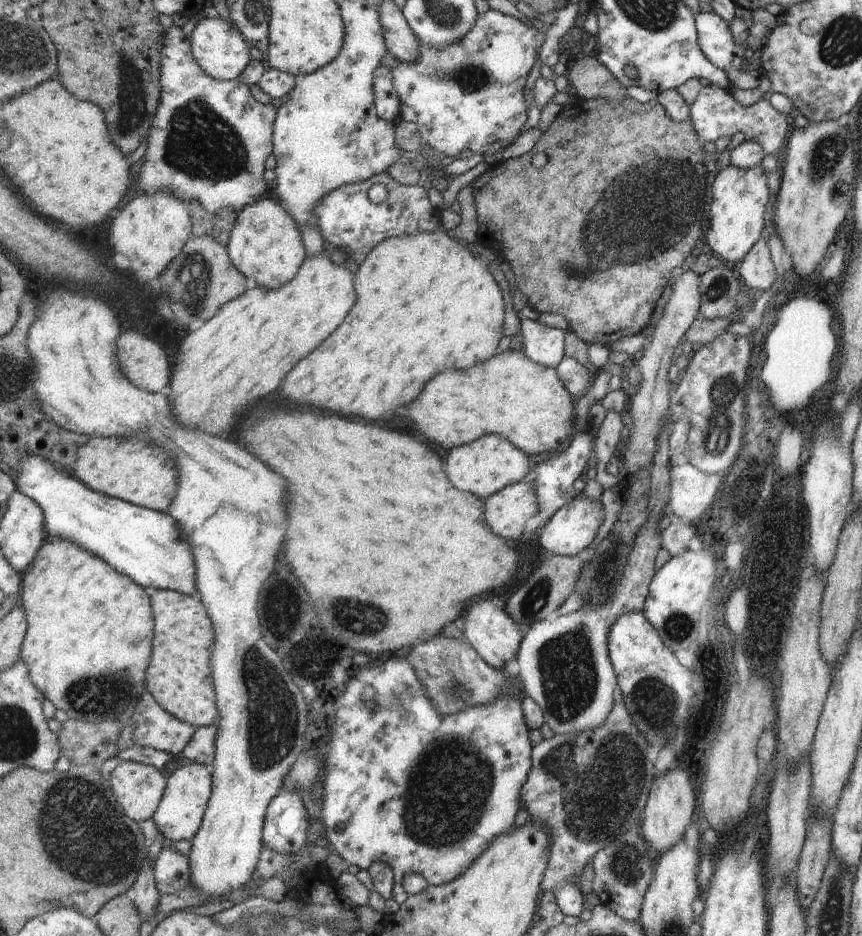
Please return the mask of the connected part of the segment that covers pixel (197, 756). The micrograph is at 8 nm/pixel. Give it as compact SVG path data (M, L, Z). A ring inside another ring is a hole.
M217 726L198 727L190 742L184 747L183 754L188 760L212 769L215 759L215 738Z

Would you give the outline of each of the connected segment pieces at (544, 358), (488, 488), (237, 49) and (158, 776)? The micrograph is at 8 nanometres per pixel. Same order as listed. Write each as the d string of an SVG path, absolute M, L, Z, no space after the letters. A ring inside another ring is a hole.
M538 320L521 322L523 353L536 364L556 368L565 357L567 330L551 327Z
M495 434L484 435L470 444L450 449L446 462L446 474L452 486L458 490L468 490L483 500L508 485L524 481L531 469L532 463L527 454L510 444L503 436Z
M220 15L218 17L202 18L197 22L190 37L192 56L194 56L200 68L216 80L237 79L251 61L249 56L250 44L244 40L237 28L232 27L232 23L227 22Z
M121 761L109 782L126 816L139 823L156 812L167 785L167 774L142 763Z

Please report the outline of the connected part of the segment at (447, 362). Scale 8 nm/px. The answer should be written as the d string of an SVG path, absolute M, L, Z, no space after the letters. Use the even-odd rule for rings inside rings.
M444 229L436 233L416 233L412 236L401 236L384 239L377 244L366 256L366 260L359 264L358 271L353 276L353 287L356 290L356 306L352 306L352 312L346 316L346 320L340 324L340 328L328 336L318 350L314 350L310 356L306 356L304 360L300 360L300 364L296 364L292 368L292 372L288 372L286 380L282 382L280 388L280 398L284 400L292 400L292 402L300 402L302 406L316 406L322 410L332 410L338 414L346 414L346 416L360 416L366 420L390 420L396 416L396 410L400 406L410 404L412 400L416 400L416 396L422 392L424 384L444 372L446 368L472 368L474 364L480 364L489 358L492 358L498 352L498 344L503 337L503 322L505 314L509 308L509 302L502 295L498 284L490 276L490 272L486 267L482 266L480 258L472 253L472 248L462 244L460 241L454 240Z

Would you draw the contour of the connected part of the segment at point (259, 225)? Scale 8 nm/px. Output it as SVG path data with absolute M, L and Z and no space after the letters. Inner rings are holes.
M258 199L254 204L243 208L237 215L237 221L230 231L227 253L234 268L246 278L254 278L258 287L265 289L279 289L290 282L298 272L300 265L306 258L305 246L301 232L292 216L283 209L276 199Z

